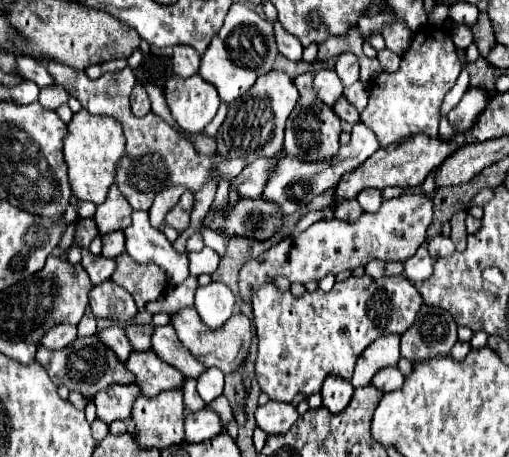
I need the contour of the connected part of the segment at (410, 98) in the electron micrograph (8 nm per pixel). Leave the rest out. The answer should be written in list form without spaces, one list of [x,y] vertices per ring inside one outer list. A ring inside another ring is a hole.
[[[424,26],[414,34],[414,40],[408,48],[408,52],[402,56],[400,68],[392,74],[382,72],[370,82],[370,98],[368,106],[360,114],[360,120],[376,134],[380,148],[388,148],[392,144],[402,142],[408,136],[414,134],[426,134],[426,136],[438,136],[438,124],[440,124],[440,106],[444,102],[444,96],[452,90],[460,74],[460,62],[456,56],[456,46],[450,38],[450,34],[444,34],[442,28],[436,26]]]

